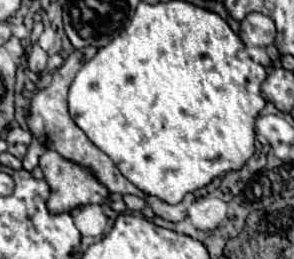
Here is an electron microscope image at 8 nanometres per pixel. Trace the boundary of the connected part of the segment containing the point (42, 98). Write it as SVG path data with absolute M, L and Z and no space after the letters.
M86 46L86 48L74 50L74 52L64 60L64 64L52 74L50 86L44 88L44 90L40 90L40 92L36 92L36 94L30 98L30 102L28 102L28 112L26 112L26 124L28 124L30 132L32 132L32 136L34 136L42 146L46 146L46 148L50 148L50 150L56 150L62 158L66 158L66 160L70 160L70 162L76 162L76 164L82 166L82 168L88 168L88 170L96 176L96 180L98 180L100 184L104 184L110 192L116 192L116 194L134 194L134 196L144 198L144 200L148 202L148 206L156 212L156 216L162 216L164 220L170 220L170 222L180 222L180 220L184 220L184 218L186 218L186 210L188 210L188 206L190 206L192 200L194 200L192 194L188 194L188 196L186 196L180 204L176 204L176 206L166 204L166 202L162 202L162 200L156 198L156 196L144 194L140 188L136 188L132 182L128 182L128 180L120 174L120 170L116 168L116 164L114 164L102 150L98 150L98 148L88 140L88 136L76 126L76 122L70 118L68 106L66 106L68 88L70 88L70 84L72 84L76 72L78 72L90 58L94 58L94 54L96 54L96 48L94 48L94 46Z

